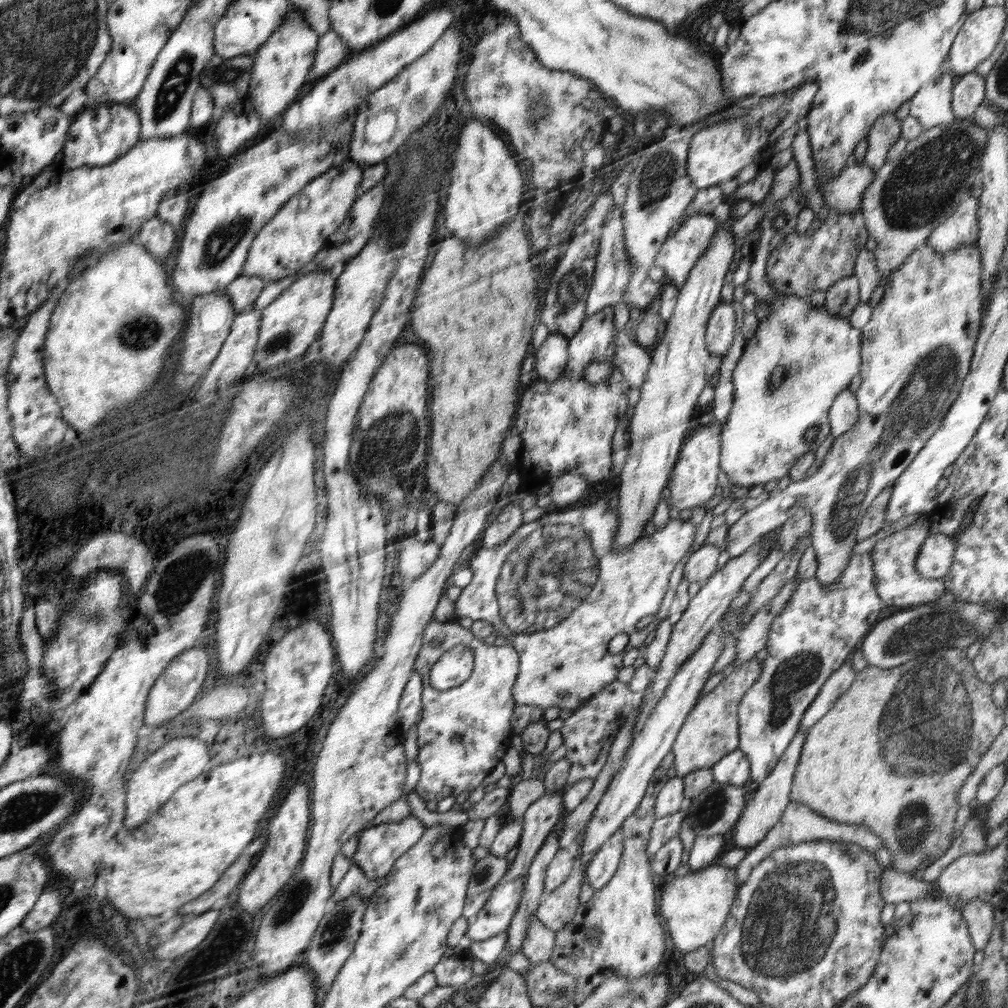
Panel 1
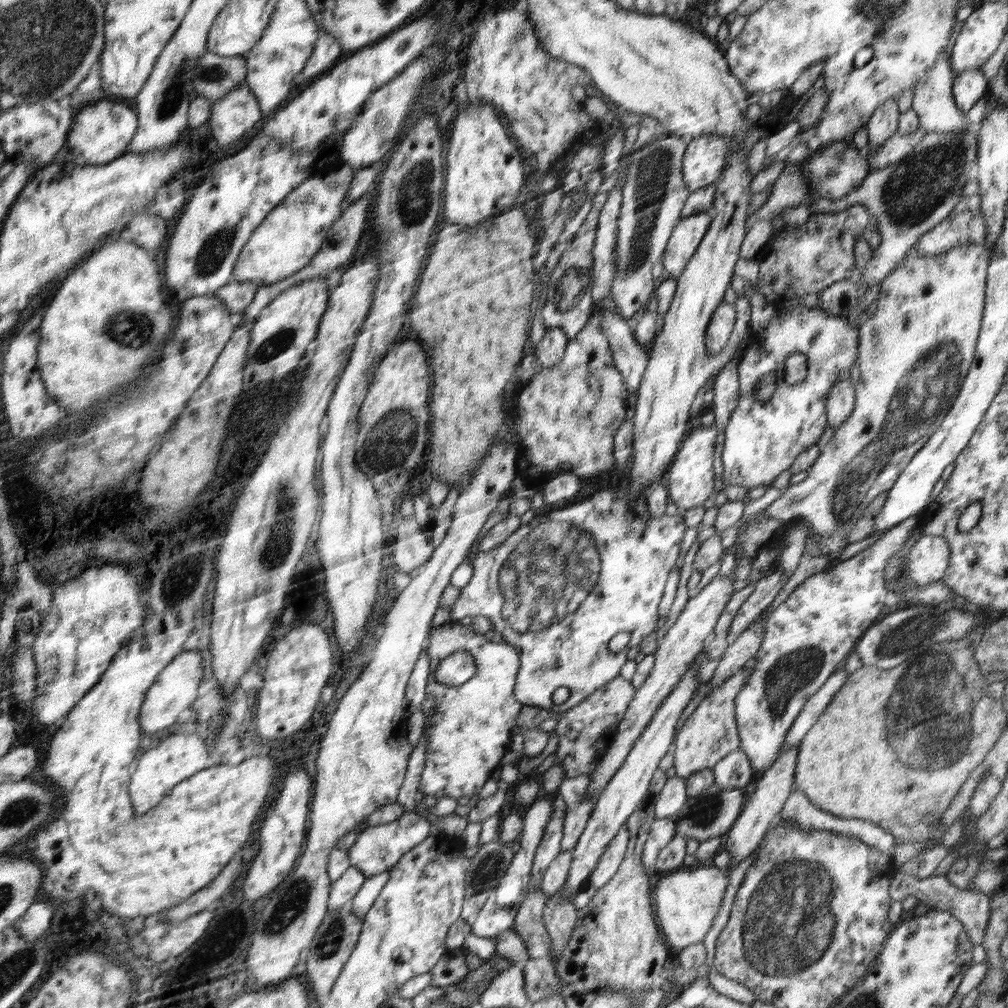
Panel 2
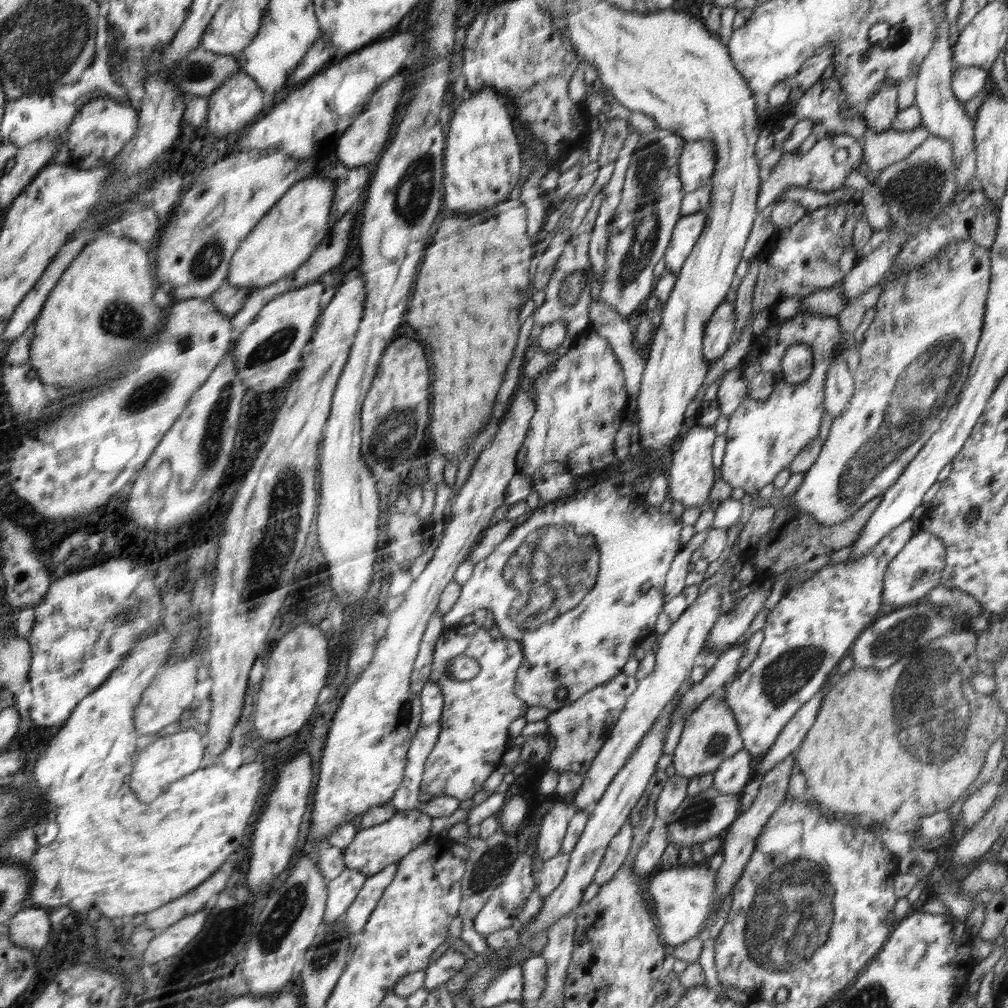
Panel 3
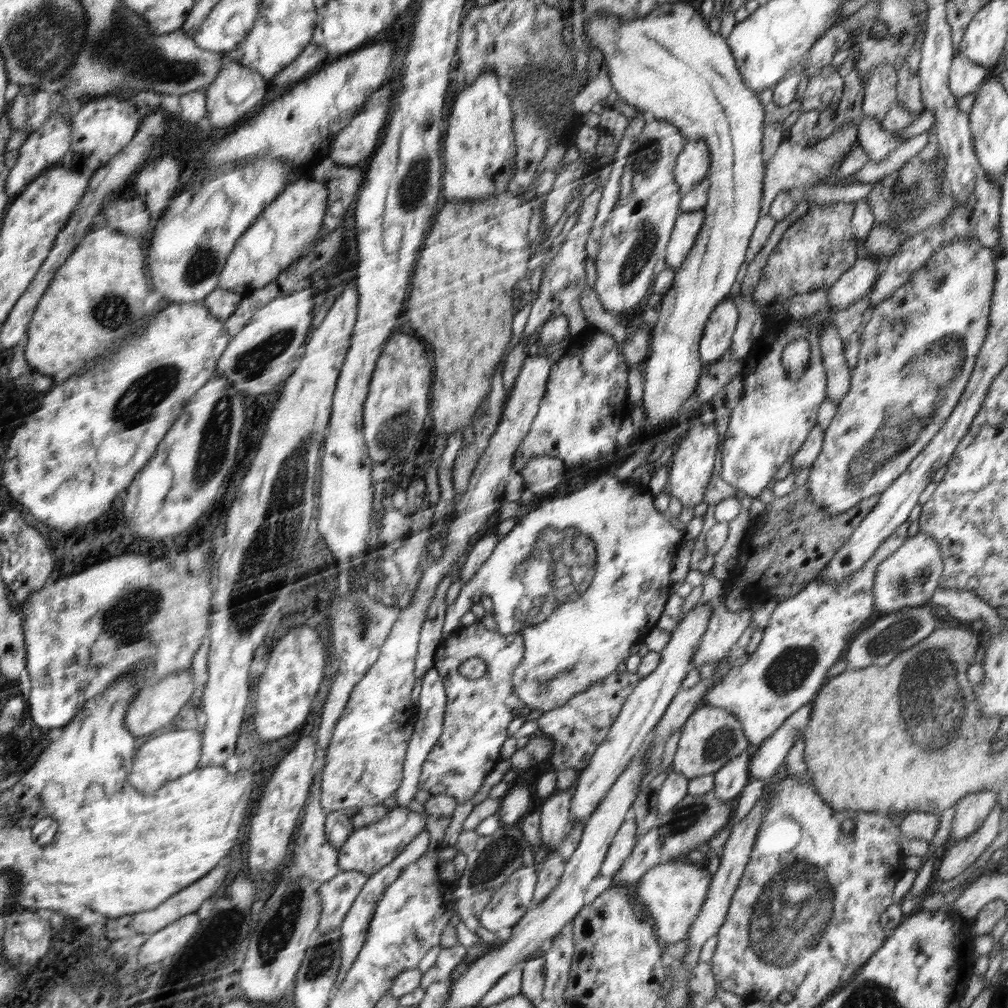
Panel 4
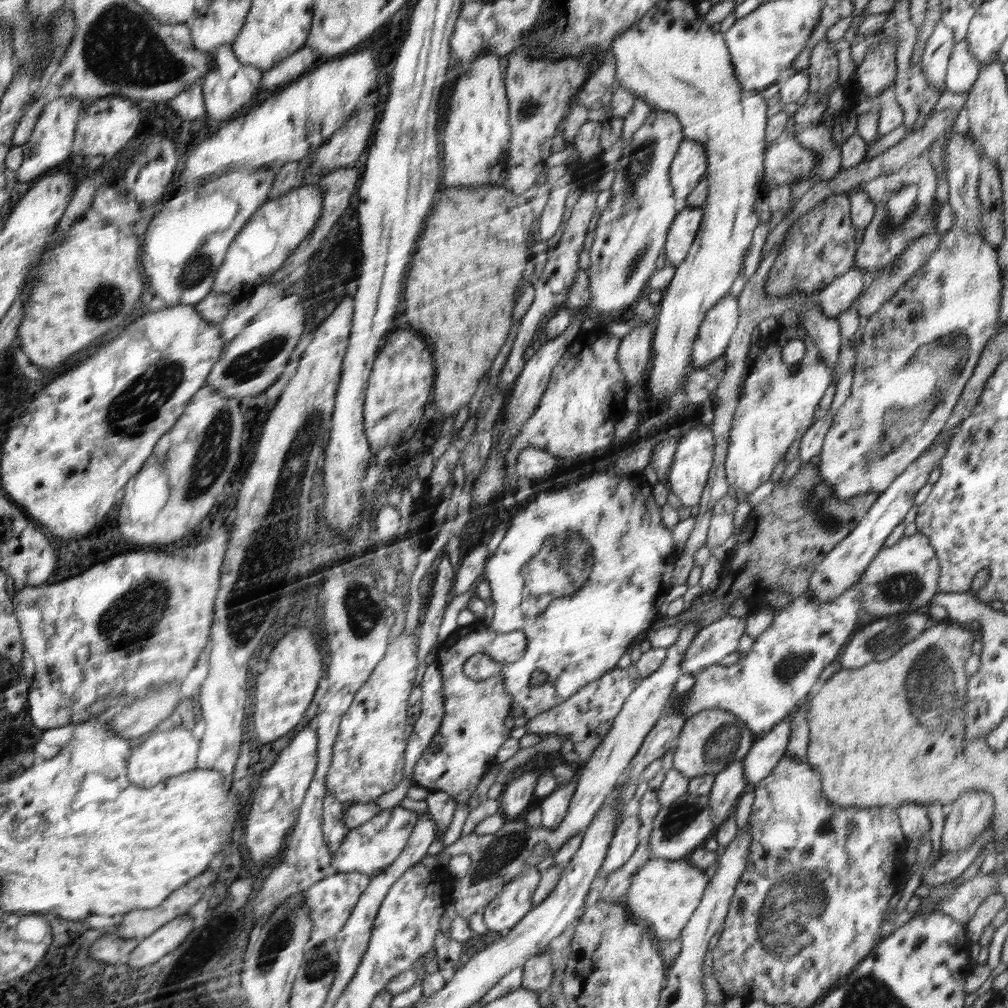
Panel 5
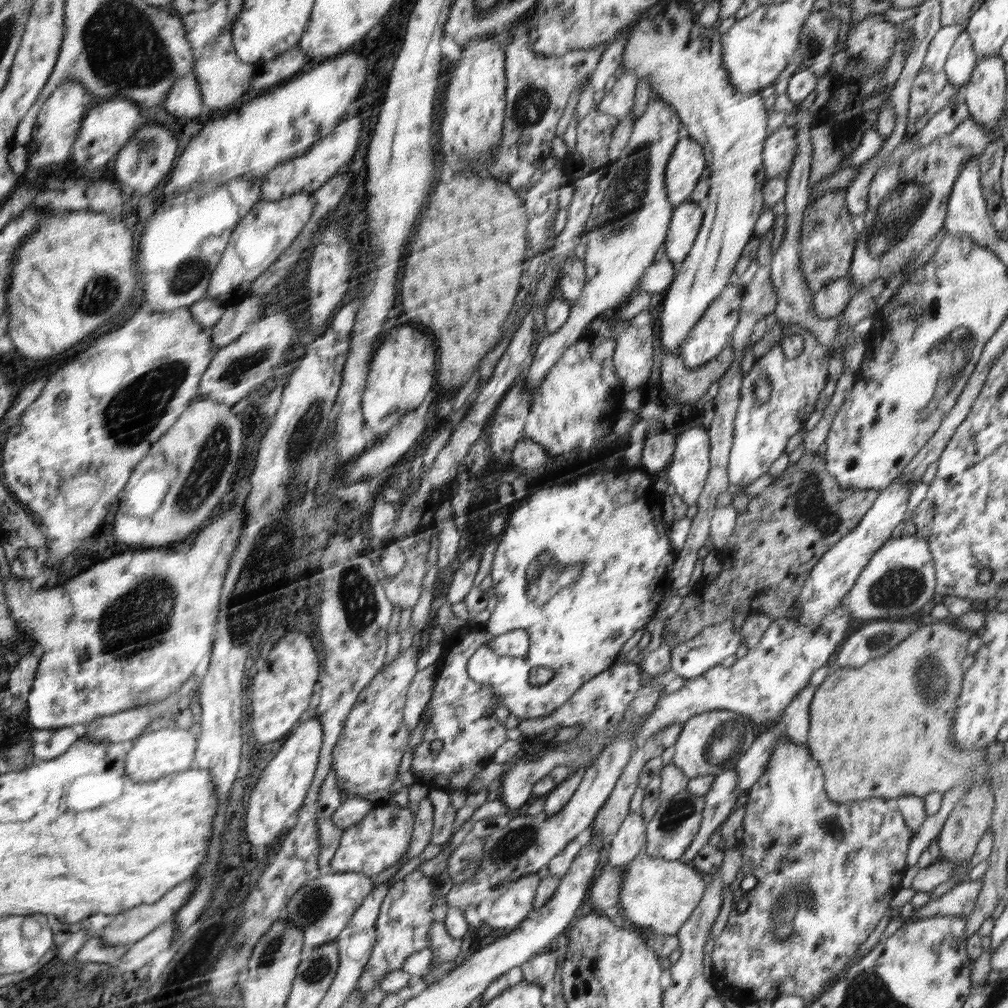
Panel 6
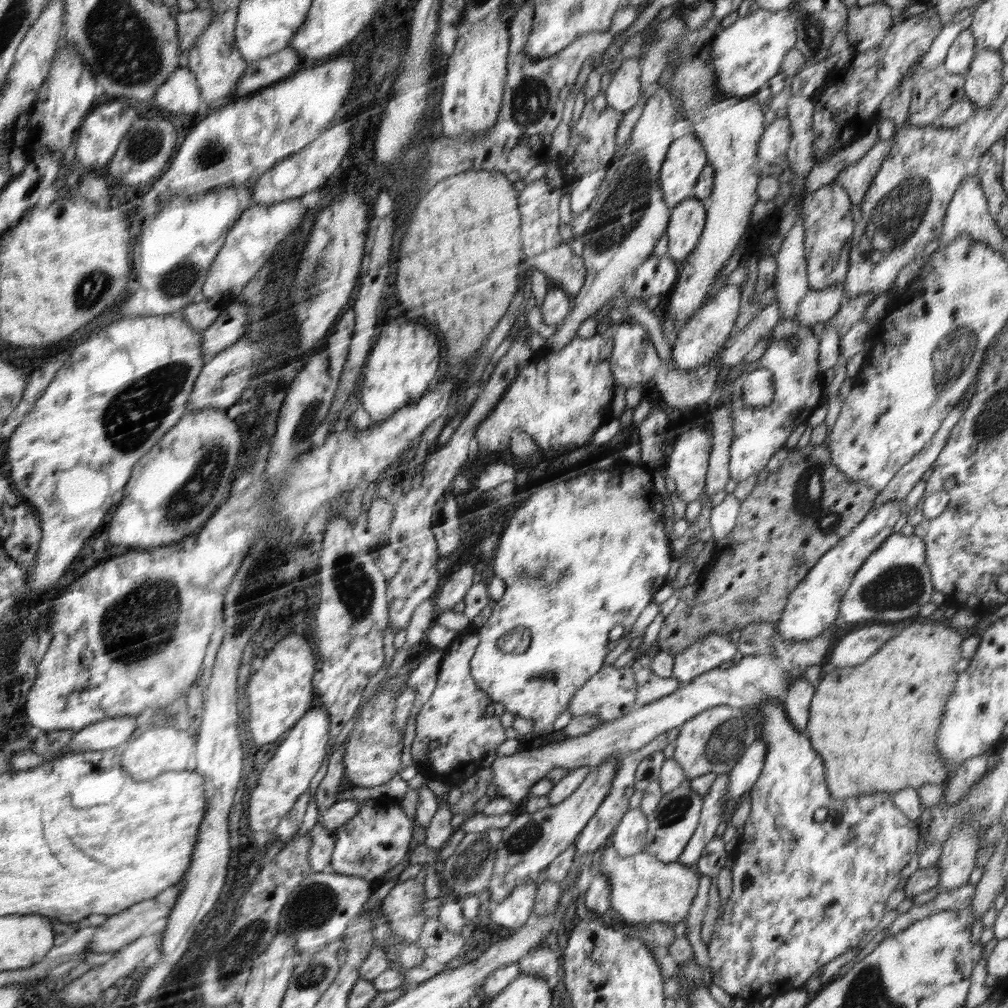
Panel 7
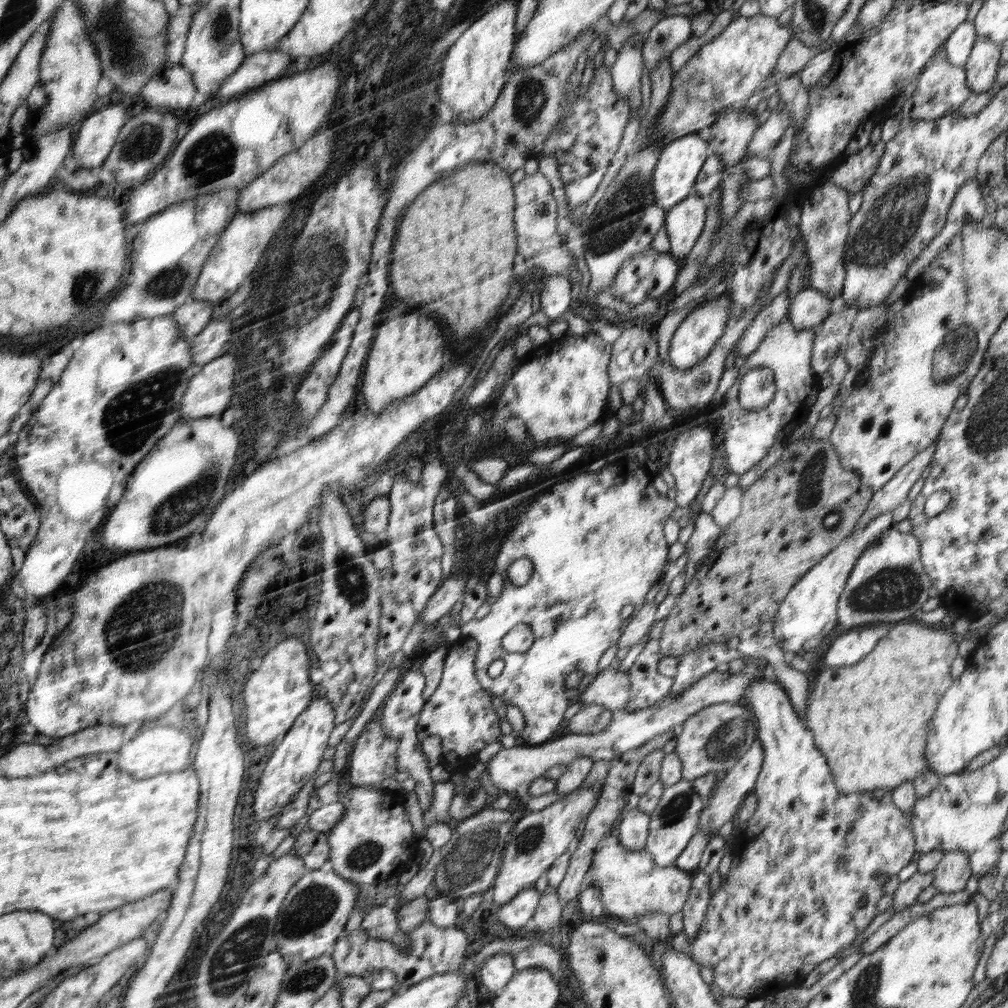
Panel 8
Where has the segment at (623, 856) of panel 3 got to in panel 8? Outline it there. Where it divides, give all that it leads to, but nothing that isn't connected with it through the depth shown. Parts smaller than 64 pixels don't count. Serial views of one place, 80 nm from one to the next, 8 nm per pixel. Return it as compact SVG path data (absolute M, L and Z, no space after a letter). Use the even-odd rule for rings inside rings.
M638 807L627 809L615 826L619 843L630 852L642 851L649 835L649 814Z

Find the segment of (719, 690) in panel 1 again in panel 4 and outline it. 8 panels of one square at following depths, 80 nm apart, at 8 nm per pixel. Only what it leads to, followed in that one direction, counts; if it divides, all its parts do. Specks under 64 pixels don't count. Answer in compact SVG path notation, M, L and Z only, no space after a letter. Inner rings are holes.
M703 704L688 717L688 720L681 728L682 733L673 758L672 768L676 773L683 774L689 779L704 775L712 775L715 772L718 772L718 770L720 770L720 768L722 768L722 766L724 766L731 758L736 758L738 755L750 751L749 742L743 735L740 721L725 708L715 707L711 704ZM722 728L734 732L734 748L728 750L728 752L726 752L724 756L720 756L718 760L706 760L706 758L704 758L706 742L708 742L708 738L710 738L714 732L718 732L718 730L722 730Z

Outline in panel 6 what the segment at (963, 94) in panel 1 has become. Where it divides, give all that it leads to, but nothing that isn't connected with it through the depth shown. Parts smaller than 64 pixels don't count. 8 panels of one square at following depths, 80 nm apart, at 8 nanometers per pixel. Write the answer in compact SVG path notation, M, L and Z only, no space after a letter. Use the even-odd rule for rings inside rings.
M965 31L958 36L950 50L944 66L944 73L954 87L964 87L972 76L972 70L978 62L973 50L972 39Z

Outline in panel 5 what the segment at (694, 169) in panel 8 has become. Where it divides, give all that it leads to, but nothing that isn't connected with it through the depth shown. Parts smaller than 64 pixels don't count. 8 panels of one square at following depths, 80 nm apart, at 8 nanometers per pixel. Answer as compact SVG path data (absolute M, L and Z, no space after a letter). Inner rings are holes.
M683 139L669 171L673 195L680 205L705 177L706 171L707 154L703 144Z

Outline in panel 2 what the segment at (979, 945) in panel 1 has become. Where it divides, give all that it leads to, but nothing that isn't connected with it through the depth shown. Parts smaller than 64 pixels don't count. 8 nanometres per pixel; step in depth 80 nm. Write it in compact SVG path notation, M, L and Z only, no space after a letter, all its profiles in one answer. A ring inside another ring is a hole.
M894 871L889 878L889 897L892 901L903 901L908 896L915 896L919 904L934 907L936 910L948 911L963 924L971 943L973 945L981 944L984 939L984 929L988 926L991 897L978 891L964 889L962 886L958 887L949 884L945 876L936 876L935 874L918 879L918 877L903 871Z

